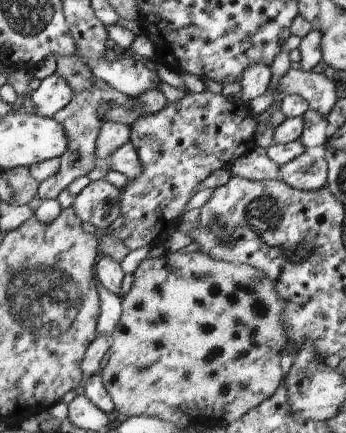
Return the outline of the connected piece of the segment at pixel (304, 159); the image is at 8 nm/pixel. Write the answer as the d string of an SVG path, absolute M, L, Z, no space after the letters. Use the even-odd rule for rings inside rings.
M324 145L306 148L301 156L280 166L279 180L302 191L320 189L328 183L328 164L325 153Z

